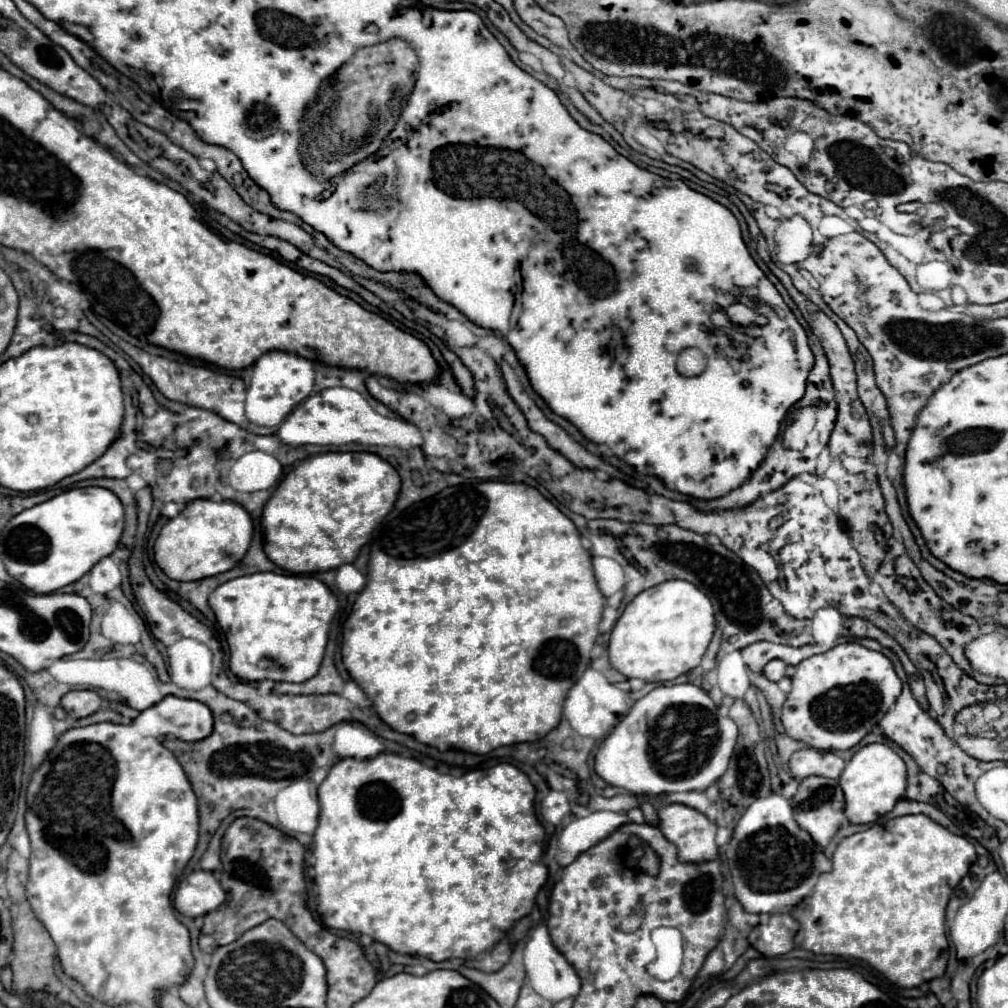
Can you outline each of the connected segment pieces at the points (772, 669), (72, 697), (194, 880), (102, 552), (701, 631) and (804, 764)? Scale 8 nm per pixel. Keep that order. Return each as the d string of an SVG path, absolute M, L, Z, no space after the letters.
M771 660L771 662L767 662L767 664L765 664L763 674L765 674L769 680L779 682L779 680L785 676L785 668L787 668L787 664L785 664L785 662L781 662L781 660Z
M73 690L61 698L61 706L71 718L77 720L97 712L101 706L101 698L93 690Z
M195 870L183 878L175 890L175 908L191 918L205 916L225 902L225 890L213 872Z
M99 486L73 488L13 516L1 532L5 570L33 594L51 594L77 582L101 558L109 556L123 532L119 498Z
M667 580L643 590L619 616L609 638L609 664L625 678L667 682L699 666L715 630L709 598L691 582Z
M815 748L797 750L789 760L791 776L795 780L803 780L807 776L825 776L839 778L845 768L845 762L835 752L821 752Z

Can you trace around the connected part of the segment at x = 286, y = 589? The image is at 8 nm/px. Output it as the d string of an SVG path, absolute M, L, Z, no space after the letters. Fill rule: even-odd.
M257 572L221 584L211 596L209 606L221 630L227 636L231 650L229 668L245 682L275 680L275 682L305 682L313 678L321 666L329 626L337 612L335 594L317 578ZM269 656L287 670L261 670L257 662Z

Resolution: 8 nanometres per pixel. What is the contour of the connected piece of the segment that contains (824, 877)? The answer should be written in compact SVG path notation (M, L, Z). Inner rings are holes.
M925 814L893 818L885 826L875 824L869 830L847 836L831 858L833 870L819 876L813 896L789 910L799 922L795 944L815 954L865 960L901 988L915 988L939 978L945 972L949 948L945 936L945 908L953 888L969 872L969 866L975 860L975 848L967 838L951 834Z

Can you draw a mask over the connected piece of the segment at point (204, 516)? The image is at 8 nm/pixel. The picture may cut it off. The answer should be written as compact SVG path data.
M193 500L179 516L171 518L161 528L161 534L153 546L155 562L171 580L179 582L217 576L231 570L245 556L251 544L251 534L251 516L243 506L235 502Z

